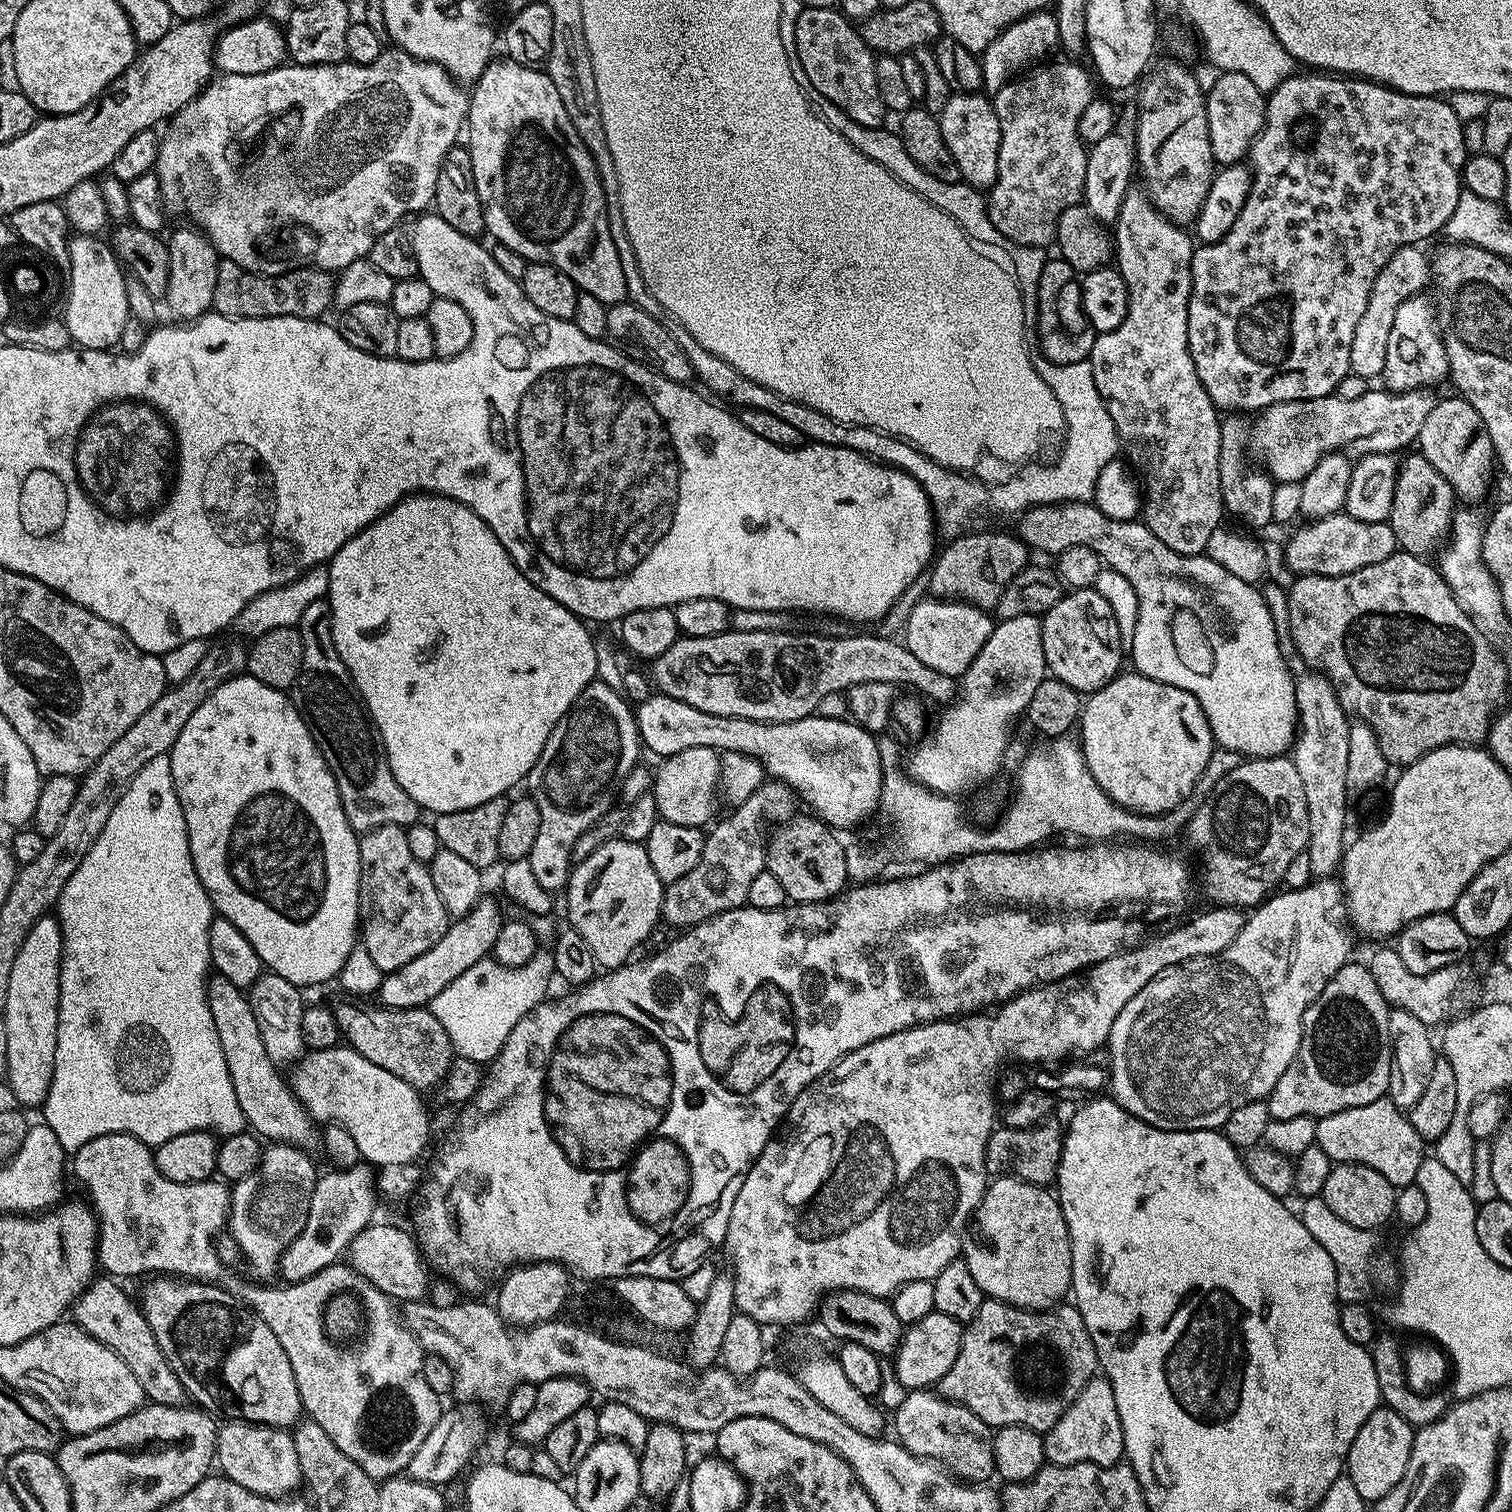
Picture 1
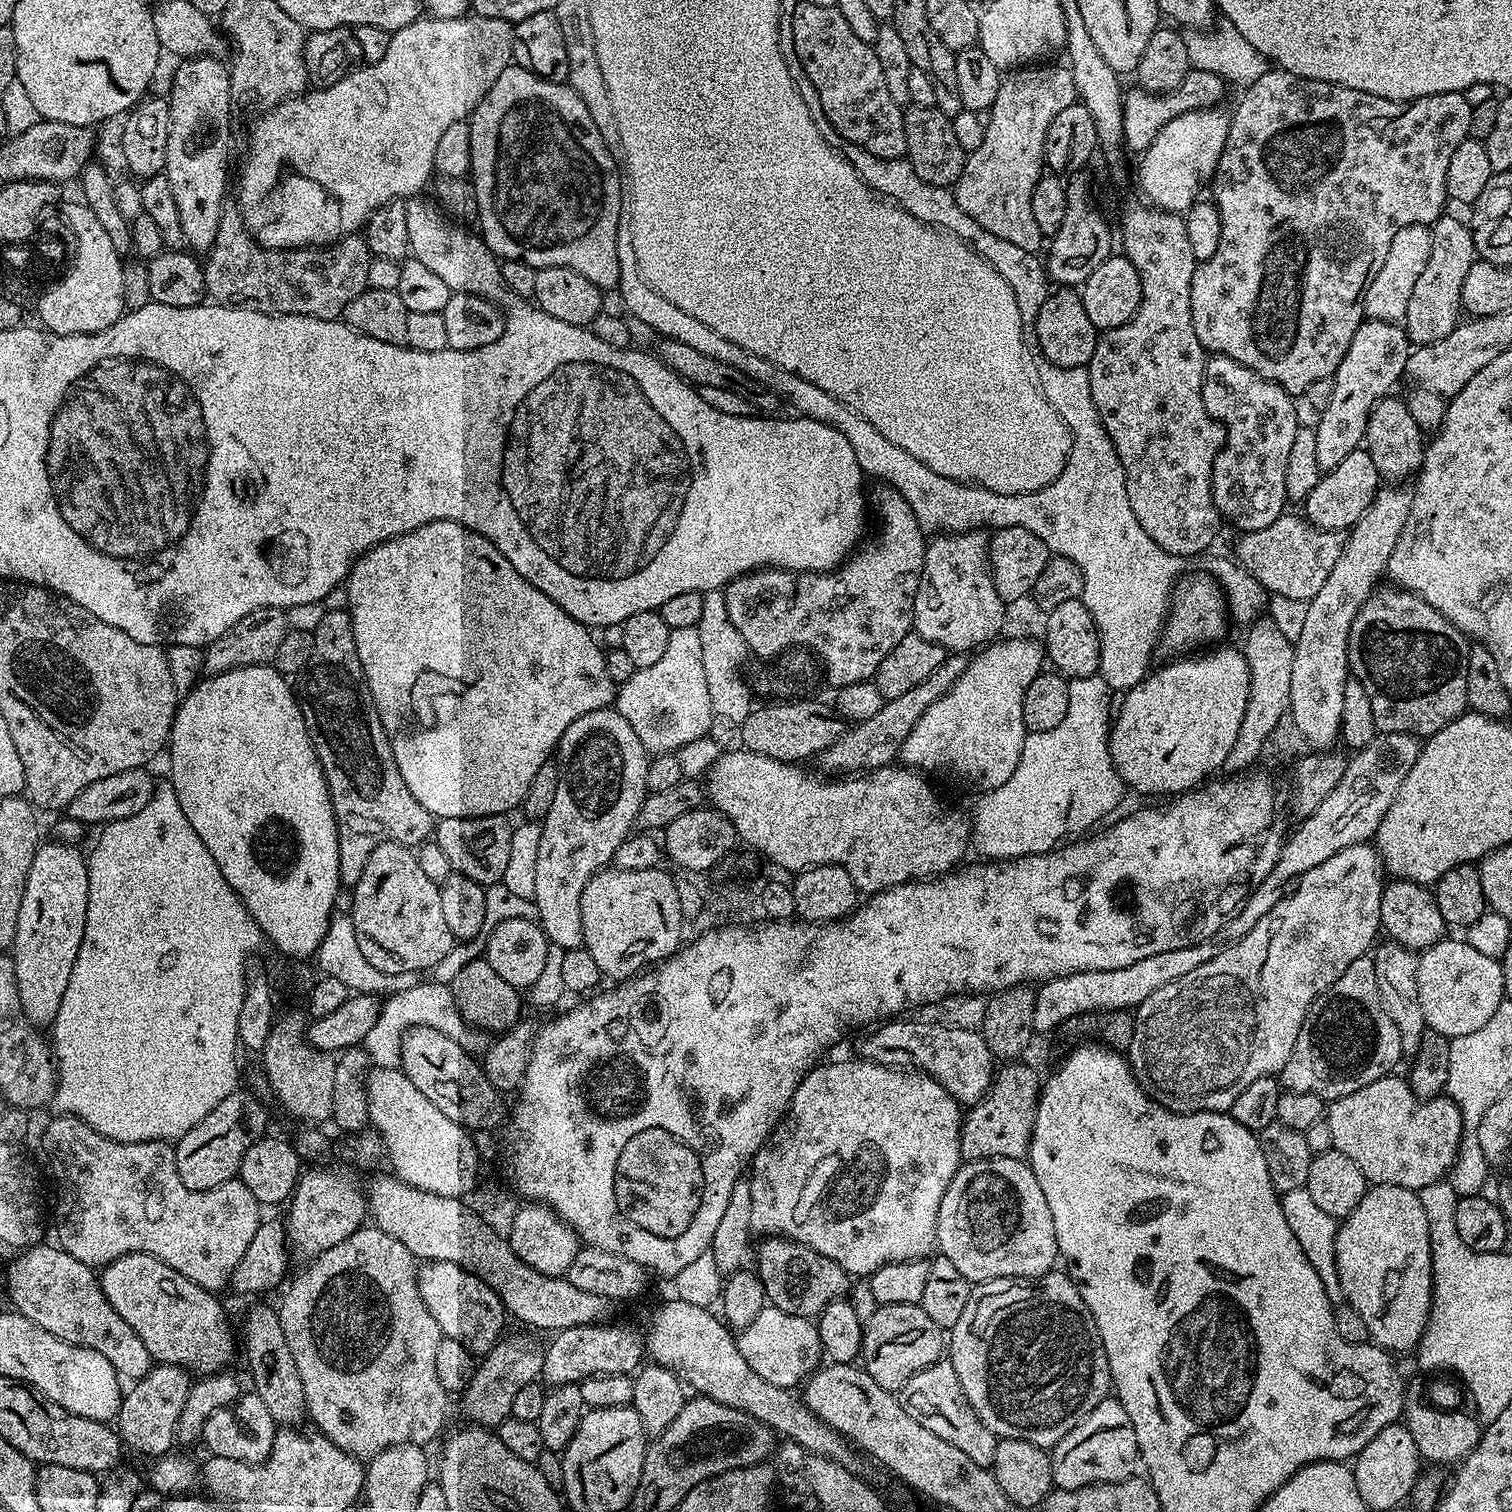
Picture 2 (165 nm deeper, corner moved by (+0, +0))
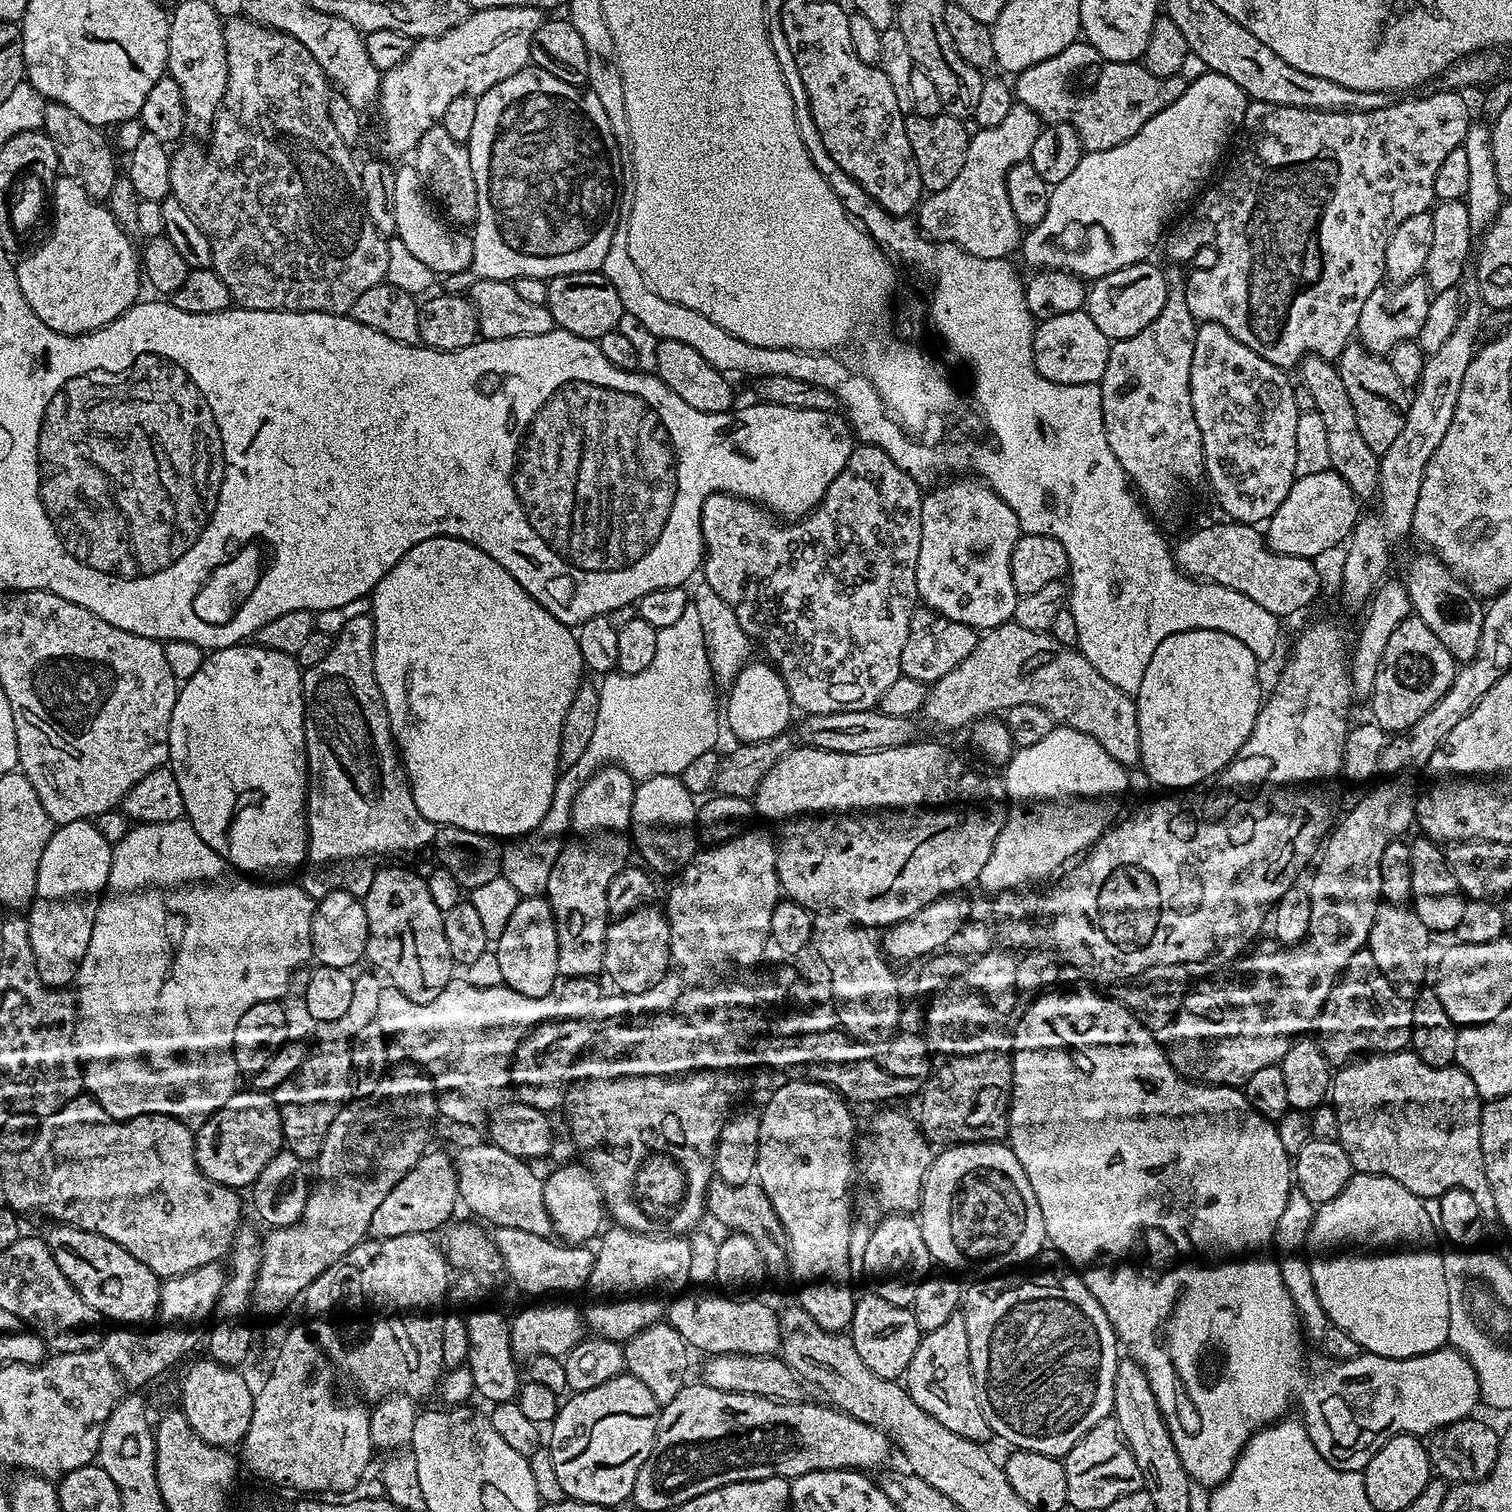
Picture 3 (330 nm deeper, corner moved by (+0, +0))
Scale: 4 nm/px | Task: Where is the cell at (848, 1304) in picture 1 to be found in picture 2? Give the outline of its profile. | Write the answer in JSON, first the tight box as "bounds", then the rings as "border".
{"bounds":[754,1236,850,1318],"border":[[[770,1236],[761,1239],[759,1244],[754,1252],[754,1260],[756,1256],[754,1271],[760,1277],[764,1287],[764,1299],[771,1307],[786,1310],[786,1314],[816,1318],[819,1317],[823,1308],[830,1306],[830,1302],[849,1295],[850,1277],[848,1272],[842,1270],[842,1266],[838,1266],[838,1262],[834,1262],[834,1258],[826,1258],[822,1254],[818,1254],[815,1248],[806,1246],[797,1240],[787,1240],[785,1236]]]}

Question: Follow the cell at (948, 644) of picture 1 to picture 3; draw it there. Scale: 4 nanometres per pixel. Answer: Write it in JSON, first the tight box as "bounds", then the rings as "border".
{"bounds":[916,478,1022,630],"border":[[[948,478],[941,484],[944,484],[941,488],[933,487],[931,489],[933,492],[927,493],[922,502],[922,546],[918,550],[916,595],[922,601],[923,607],[932,608],[938,614],[942,614],[954,622],[962,622],[966,626],[977,630],[997,628],[999,624],[1009,623],[1016,615],[1016,601],[1018,599],[1014,590],[1014,578],[1010,574],[1010,558],[1014,554],[1014,546],[1020,541],[1022,535],[1020,523],[1018,522],[1018,514],[1014,514],[1014,510],[1010,510],[1010,506],[1006,502],[1002,502],[1002,498],[998,498],[995,490],[989,488],[979,478]]]}

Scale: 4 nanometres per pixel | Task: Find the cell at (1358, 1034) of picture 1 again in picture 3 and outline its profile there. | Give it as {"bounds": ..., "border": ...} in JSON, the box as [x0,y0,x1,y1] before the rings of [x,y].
{"bounds":[1314,950,1412,1066],"border":[[[1365,950],[1350,958],[1346,970],[1330,990],[1314,1032],[1333,1066],[1343,1066],[1361,1054],[1403,1052],[1412,1042],[1412,1005],[1378,970],[1374,954]]]}

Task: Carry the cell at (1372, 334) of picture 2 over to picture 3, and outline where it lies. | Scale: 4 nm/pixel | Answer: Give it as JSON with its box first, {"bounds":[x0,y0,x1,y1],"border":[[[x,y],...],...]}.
{"bounds":[1358,275,1433,354],"border":[[[1423,275],[1415,276],[1412,280],[1393,283],[1392,288],[1381,286],[1366,298],[1366,306],[1362,306],[1362,314],[1358,318],[1359,343],[1363,344],[1369,352],[1387,354],[1398,342],[1416,340],[1420,335],[1422,326],[1426,326],[1426,314],[1430,314],[1433,291],[1428,287],[1428,281]]]}

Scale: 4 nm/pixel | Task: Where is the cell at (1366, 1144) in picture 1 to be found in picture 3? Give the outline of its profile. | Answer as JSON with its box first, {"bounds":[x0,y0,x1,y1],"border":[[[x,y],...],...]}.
{"bounds":[1330,1050,1497,1221],"border":[[[1411,1050],[1368,1054],[1353,1059],[1333,1075],[1330,1105],[1337,1112],[1337,1140],[1356,1172],[1394,1178],[1410,1194],[1421,1198],[1438,1198],[1446,1190],[1461,1188],[1466,1194],[1474,1194],[1474,1202],[1484,1212],[1485,1221],[1497,1219],[1490,1178],[1486,1178],[1486,1162],[1482,1162],[1482,1101],[1470,1074],[1455,1066],[1426,1066]]]}

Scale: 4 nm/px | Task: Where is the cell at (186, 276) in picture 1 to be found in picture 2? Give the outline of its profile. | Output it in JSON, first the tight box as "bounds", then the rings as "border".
{"bounds":[162,56,232,254],"border":[[[194,56],[179,61],[172,76],[172,89],[166,93],[170,106],[170,138],[166,142],[166,162],[162,175],[170,178],[178,218],[182,218],[184,243],[193,253],[206,254],[218,235],[218,222],[226,207],[224,183],[228,180],[228,139],[232,136],[232,78],[230,68],[215,56]]]}

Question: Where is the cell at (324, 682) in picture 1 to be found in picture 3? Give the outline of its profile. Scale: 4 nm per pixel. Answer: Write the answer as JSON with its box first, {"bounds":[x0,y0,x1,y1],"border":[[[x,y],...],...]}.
{"bounds":[298,615,437,902],"border":[[[371,615],[359,616],[351,622],[346,622],[346,626],[342,626],[340,633],[334,637],[330,646],[330,654],[326,654],[326,658],[322,658],[322,662],[317,662],[315,666],[303,669],[302,675],[304,678],[304,752],[308,756],[308,802],[306,805],[308,855],[299,873],[301,876],[298,877],[298,883],[316,902],[326,898],[331,891],[348,891],[362,898],[370,890],[370,882],[374,882],[374,874],[378,867],[376,859],[379,856],[400,856],[403,852],[416,852],[419,848],[426,847],[427,844],[429,847],[435,841],[437,830],[437,825],[428,821],[414,802],[412,787],[408,785],[408,774],[404,771],[396,742],[392,738],[388,711],[382,694],[378,690],[378,682],[374,674],[374,622]]]}

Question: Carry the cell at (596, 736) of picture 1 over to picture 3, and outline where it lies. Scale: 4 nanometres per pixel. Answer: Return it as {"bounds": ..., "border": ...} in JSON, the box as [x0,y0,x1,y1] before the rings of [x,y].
{"bounds":[546,766,637,977],"border":[[[605,766],[596,769],[572,799],[570,835],[563,841],[558,858],[554,862],[554,870],[550,870],[546,893],[558,930],[558,970],[561,977],[599,977],[604,972],[604,947],[610,923],[606,890],[610,890],[610,882],[614,882],[614,874],[621,872],[629,863],[632,802],[636,785],[637,781],[633,780],[628,772],[615,766]]]}

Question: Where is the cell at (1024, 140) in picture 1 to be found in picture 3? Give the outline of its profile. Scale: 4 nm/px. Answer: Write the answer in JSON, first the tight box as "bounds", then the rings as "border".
{"bounds":[918,102,1042,260],"border":[[[1019,102],[1013,103],[1010,114],[998,126],[981,128],[978,134],[970,137],[966,150],[966,162],[962,162],[962,171],[958,178],[946,186],[946,190],[931,193],[919,205],[918,223],[920,231],[929,240],[946,244],[957,244],[963,252],[968,252],[978,258],[998,258],[999,260],[1011,257],[1012,251],[1019,249],[1022,244],[1022,226],[1018,218],[1014,218],[1014,210],[1010,206],[1010,194],[1006,192],[1006,174],[1014,166],[1028,160],[1030,150],[1034,150],[1034,138],[1038,138],[1042,121],[1034,110]]]}

